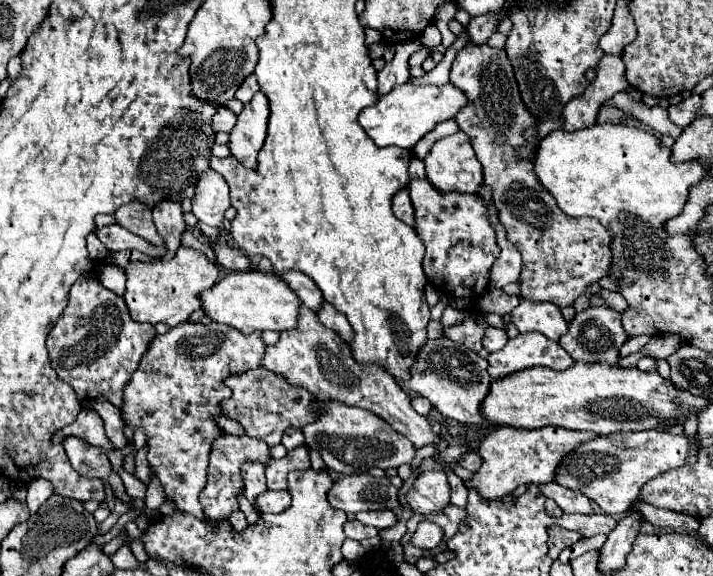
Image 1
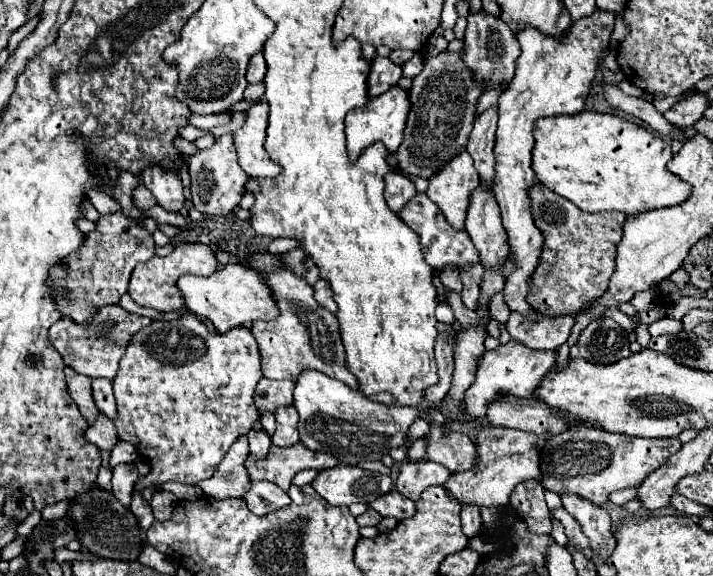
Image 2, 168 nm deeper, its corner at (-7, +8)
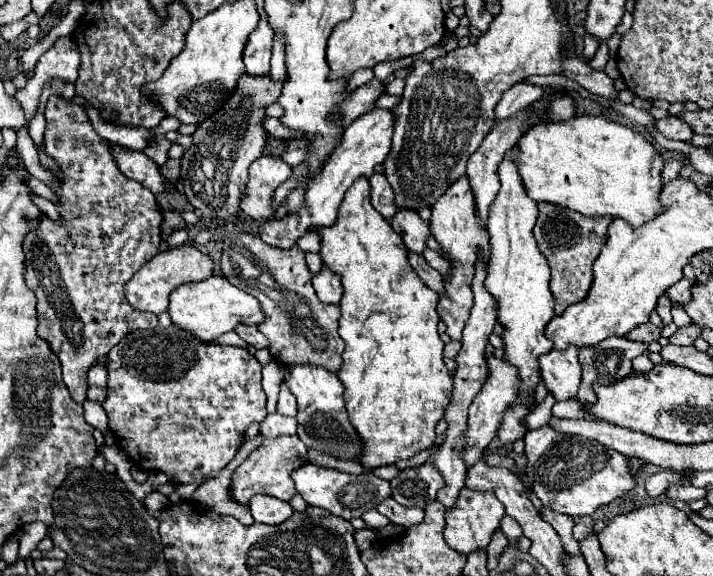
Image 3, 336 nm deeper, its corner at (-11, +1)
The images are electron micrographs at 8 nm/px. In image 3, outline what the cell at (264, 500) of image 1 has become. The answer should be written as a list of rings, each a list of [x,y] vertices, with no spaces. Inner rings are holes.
[[[256,494],[250,500],[250,510],[252,510],[254,520],[264,522],[264,524],[280,524],[294,514],[288,502],[268,496],[268,494]]]

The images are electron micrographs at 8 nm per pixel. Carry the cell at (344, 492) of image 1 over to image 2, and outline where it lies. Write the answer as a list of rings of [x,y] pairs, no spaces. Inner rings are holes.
[[[336,465],[318,471],[312,487],[334,507],[348,507],[352,503],[370,505],[376,497],[392,489],[392,479],[388,475],[364,471],[360,467]]]

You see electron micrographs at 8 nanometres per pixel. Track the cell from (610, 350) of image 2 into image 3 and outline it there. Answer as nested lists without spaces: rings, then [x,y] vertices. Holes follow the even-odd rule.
[[[610,336],[602,340],[598,346],[582,346],[580,348],[580,366],[582,366],[582,382],[578,390],[580,402],[596,400],[592,392],[592,384],[614,384],[632,372],[632,360],[648,350],[642,342],[632,342],[622,336]]]

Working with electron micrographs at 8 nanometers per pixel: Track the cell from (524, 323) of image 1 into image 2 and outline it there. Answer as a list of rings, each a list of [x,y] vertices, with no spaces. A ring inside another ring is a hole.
[[[512,313],[506,323],[512,341],[520,341],[522,345],[536,351],[556,351],[568,341],[572,327],[572,315],[540,315],[538,321],[528,321],[520,313]]]

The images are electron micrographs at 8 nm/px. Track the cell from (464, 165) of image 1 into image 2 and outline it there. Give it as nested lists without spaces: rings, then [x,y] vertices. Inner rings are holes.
[[[464,147],[460,149],[458,157],[454,157],[442,171],[430,177],[426,195],[440,207],[446,221],[454,229],[464,229],[470,193],[478,187],[478,183],[480,179],[474,169],[474,161]]]

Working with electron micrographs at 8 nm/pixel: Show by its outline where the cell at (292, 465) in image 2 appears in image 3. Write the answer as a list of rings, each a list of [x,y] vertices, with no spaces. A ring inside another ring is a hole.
[[[280,436],[280,440],[268,442],[258,446],[246,460],[244,464],[234,472],[232,476],[232,494],[238,502],[248,504],[254,494],[270,494],[280,500],[290,500],[296,494],[294,488],[294,478],[292,472],[308,464],[308,448],[302,444],[298,436]]]

